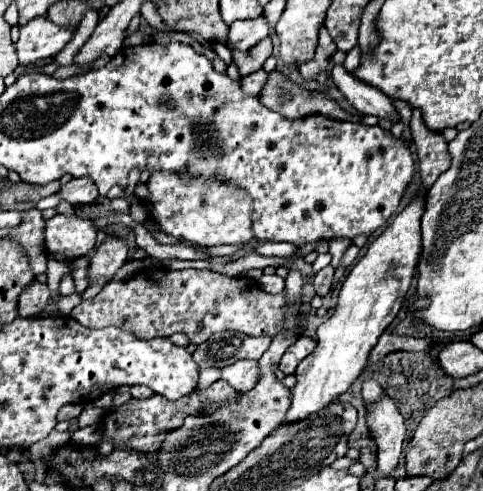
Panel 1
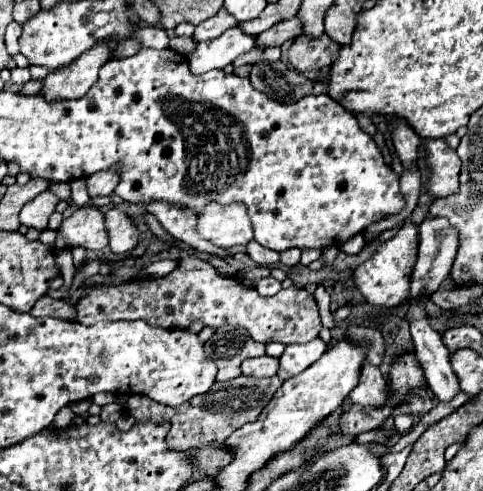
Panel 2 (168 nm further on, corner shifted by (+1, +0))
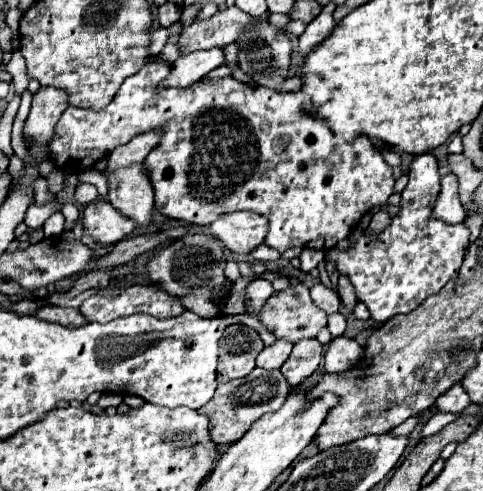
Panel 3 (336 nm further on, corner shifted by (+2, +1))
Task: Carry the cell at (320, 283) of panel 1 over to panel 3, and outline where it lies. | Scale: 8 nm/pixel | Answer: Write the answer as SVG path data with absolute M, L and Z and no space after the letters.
M318 282L316 286L312 286L310 290L312 290L312 300L314 300L326 314L336 314L336 312L340 312L342 302L340 302L340 298L338 298L336 292L332 292L330 288L326 288L326 286L320 284L320 282Z

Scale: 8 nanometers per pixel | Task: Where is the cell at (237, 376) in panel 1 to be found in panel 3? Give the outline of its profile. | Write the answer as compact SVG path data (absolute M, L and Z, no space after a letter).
M276 340L272 346L266 346L260 354L258 354L258 358L256 358L256 366L258 368L264 368L264 370L274 370L274 368L280 368L284 362L286 362L286 358L290 356L290 352L292 352L292 342L288 342L288 340Z

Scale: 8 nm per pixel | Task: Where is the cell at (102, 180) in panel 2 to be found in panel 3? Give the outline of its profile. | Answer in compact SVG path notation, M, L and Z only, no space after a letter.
M150 130L150 132L144 132L136 138L132 138L128 144L116 148L110 156L108 156L108 170L104 172L106 176L112 174L116 168L122 168L122 166L132 166L132 164L138 164L142 162L152 148L158 146L160 142L160 130Z

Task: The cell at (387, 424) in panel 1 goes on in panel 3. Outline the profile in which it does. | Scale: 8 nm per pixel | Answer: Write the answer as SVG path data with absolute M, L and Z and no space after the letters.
M346 336L332 338L326 348L328 350L324 354L324 368L330 374L346 372L348 368L356 366L356 362L360 362L362 356L362 346L356 340Z

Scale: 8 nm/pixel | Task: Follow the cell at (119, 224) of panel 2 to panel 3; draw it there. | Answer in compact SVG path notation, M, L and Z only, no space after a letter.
M144 164L120 168L108 176L108 200L124 216L136 220L138 228L146 226L154 208L154 188Z

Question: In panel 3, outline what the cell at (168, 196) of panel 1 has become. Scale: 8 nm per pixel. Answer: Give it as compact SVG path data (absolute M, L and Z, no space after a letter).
M234 212L220 216L220 220L208 226L210 234L216 236L228 250L238 254L250 254L268 234L268 220L256 212Z

